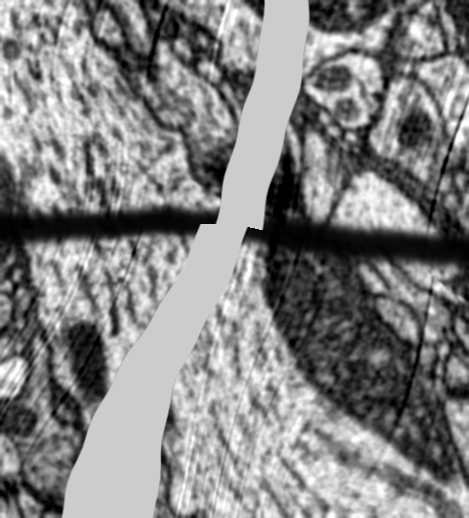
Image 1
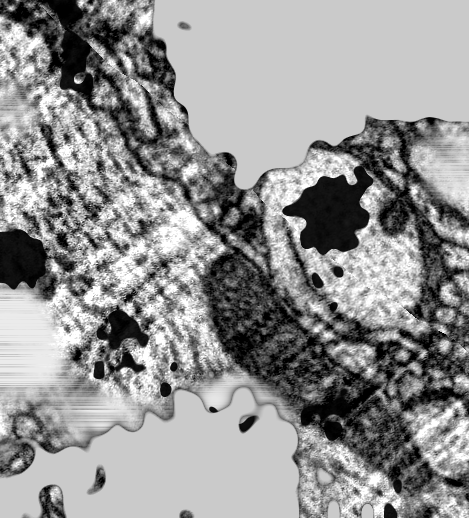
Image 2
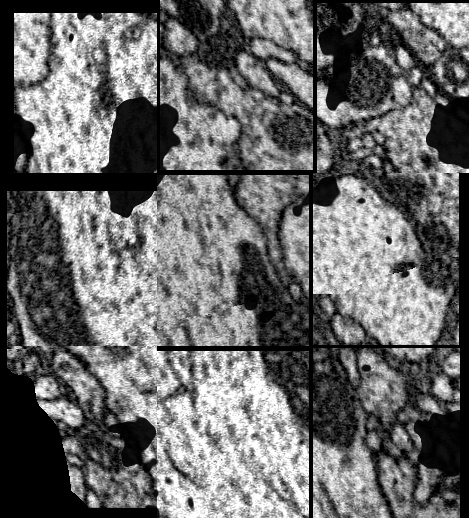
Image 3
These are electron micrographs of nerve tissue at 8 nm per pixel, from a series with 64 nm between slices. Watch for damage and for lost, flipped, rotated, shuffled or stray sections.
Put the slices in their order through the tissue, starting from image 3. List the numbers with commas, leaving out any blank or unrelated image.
3, 1, 2

